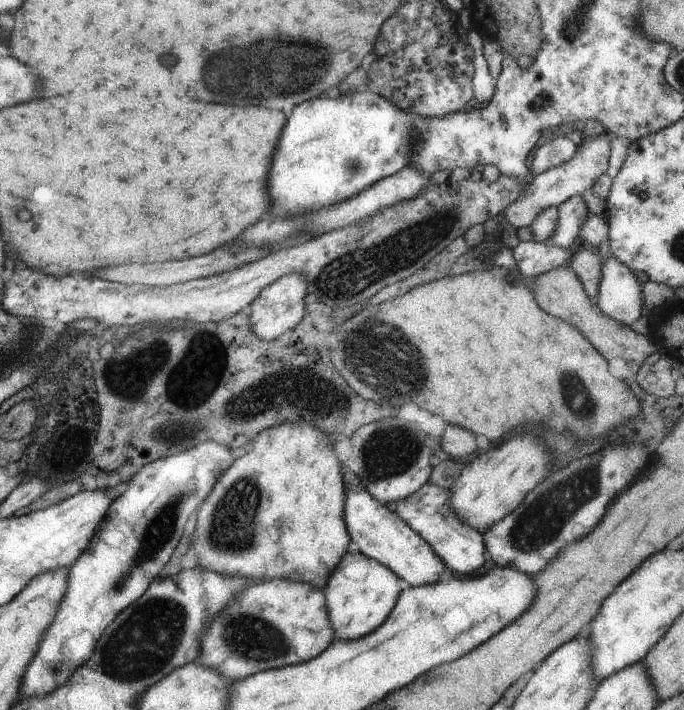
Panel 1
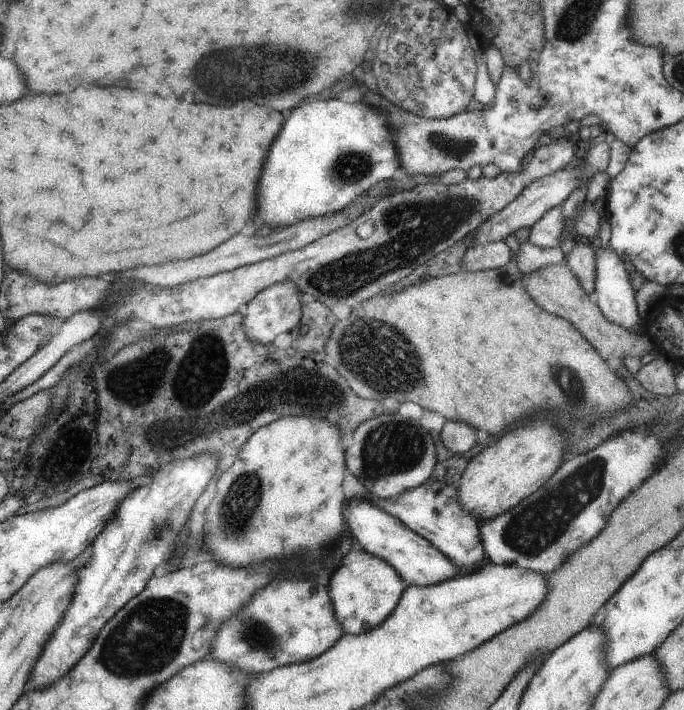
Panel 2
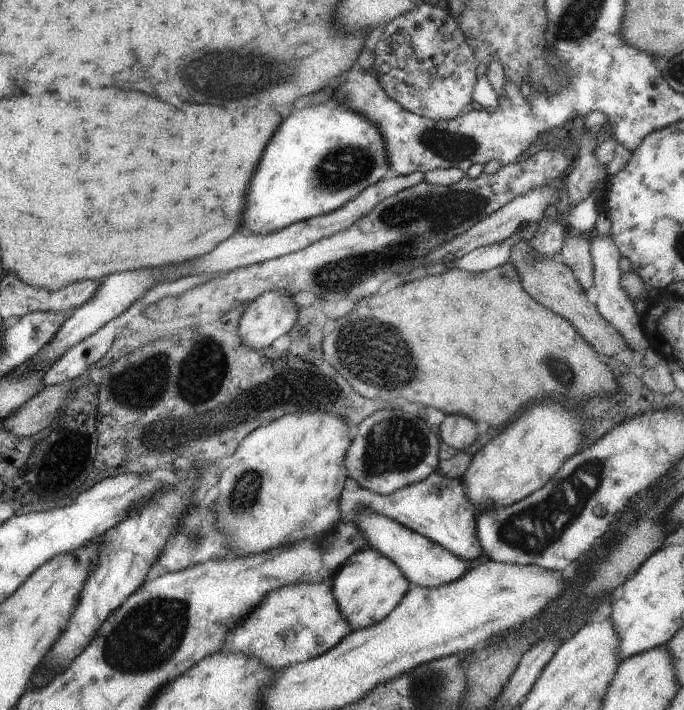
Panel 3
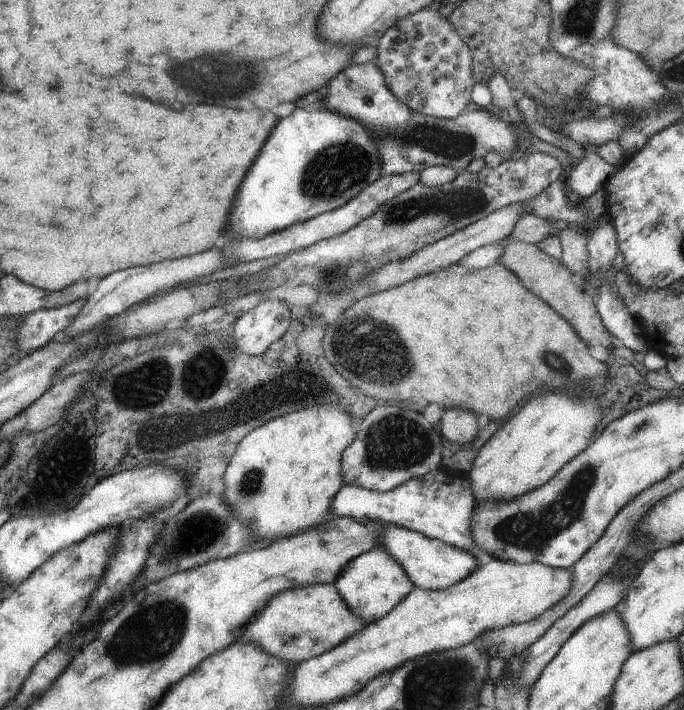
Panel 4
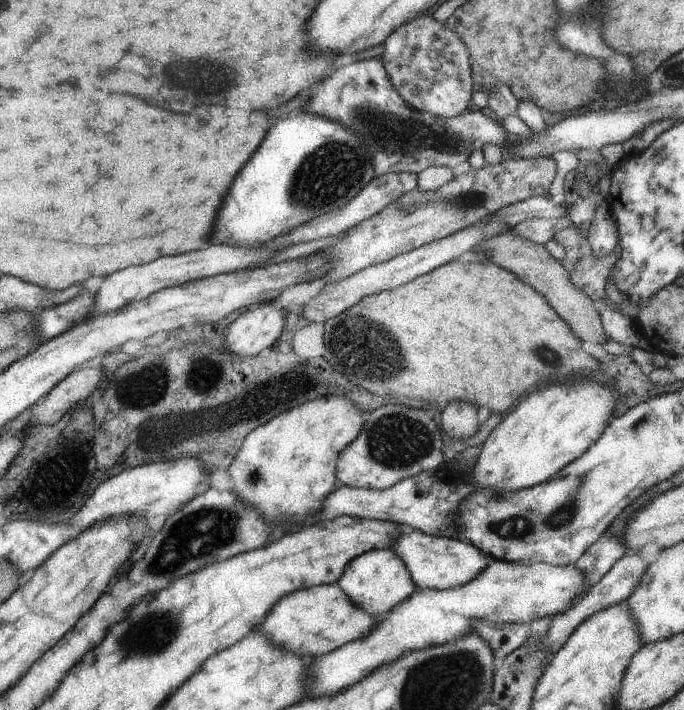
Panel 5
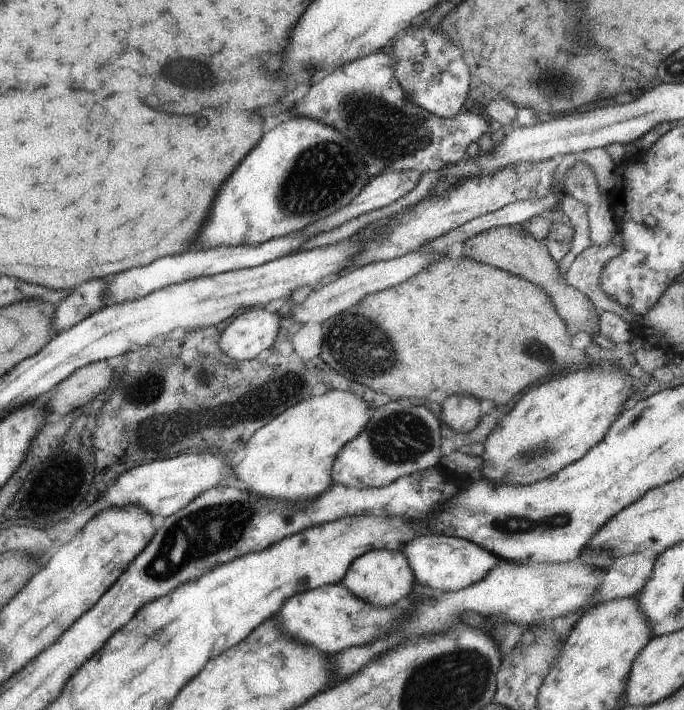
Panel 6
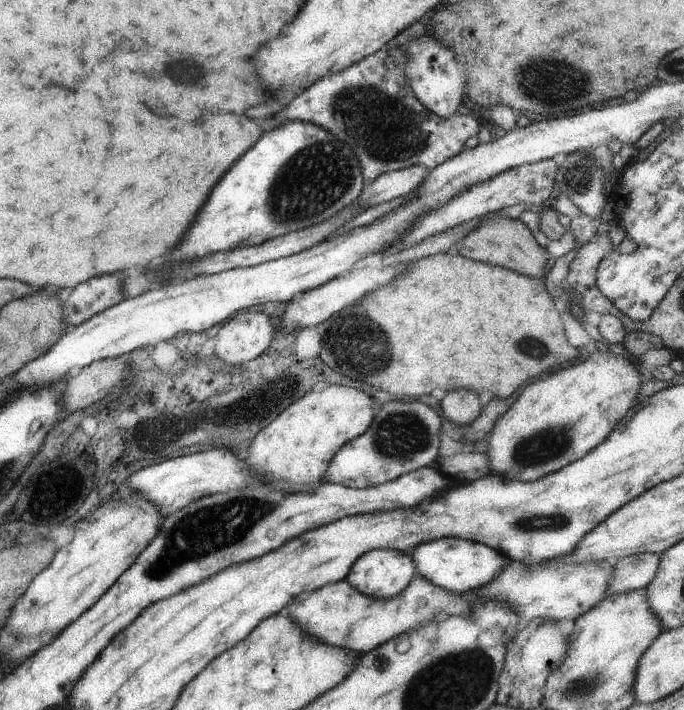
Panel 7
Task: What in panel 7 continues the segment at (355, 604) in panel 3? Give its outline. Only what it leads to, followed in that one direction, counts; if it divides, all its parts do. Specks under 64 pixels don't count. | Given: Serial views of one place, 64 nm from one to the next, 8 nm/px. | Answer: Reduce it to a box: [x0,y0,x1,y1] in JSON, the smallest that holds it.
[345,549,415,600]

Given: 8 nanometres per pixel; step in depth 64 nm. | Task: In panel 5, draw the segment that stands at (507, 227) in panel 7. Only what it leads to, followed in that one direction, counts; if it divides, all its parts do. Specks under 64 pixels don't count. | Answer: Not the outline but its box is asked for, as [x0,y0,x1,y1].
[470,229,606,344]

